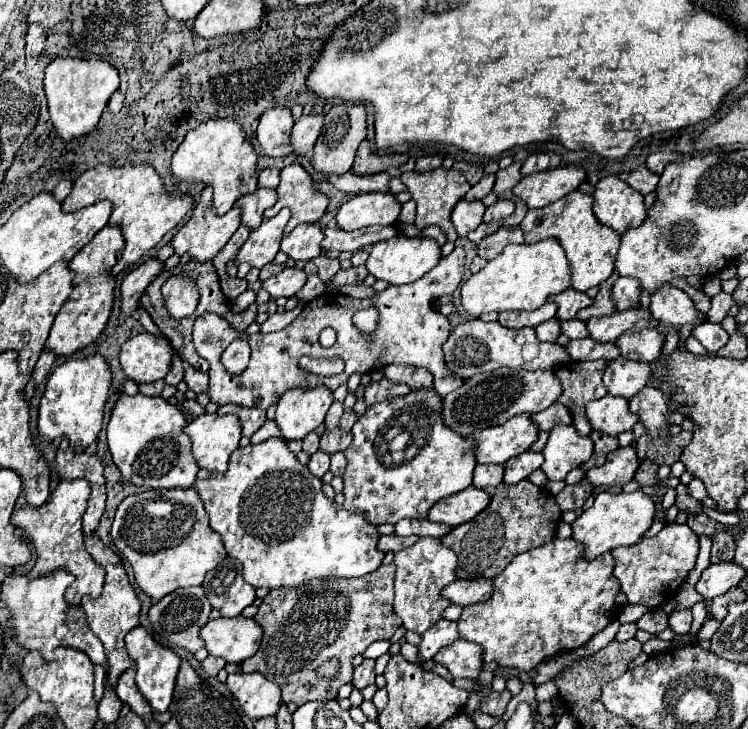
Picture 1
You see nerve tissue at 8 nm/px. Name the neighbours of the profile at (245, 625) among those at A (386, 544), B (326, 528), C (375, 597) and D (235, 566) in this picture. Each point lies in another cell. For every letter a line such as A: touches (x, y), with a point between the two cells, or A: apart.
A: apart
B: apart
C: touches (260, 642)
D: touches (231, 616)

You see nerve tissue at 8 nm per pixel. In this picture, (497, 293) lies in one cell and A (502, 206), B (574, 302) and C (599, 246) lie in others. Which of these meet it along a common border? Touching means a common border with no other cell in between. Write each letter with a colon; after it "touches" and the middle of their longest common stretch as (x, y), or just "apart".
A: apart
B: touches (558, 294)
C: touches (562, 249)

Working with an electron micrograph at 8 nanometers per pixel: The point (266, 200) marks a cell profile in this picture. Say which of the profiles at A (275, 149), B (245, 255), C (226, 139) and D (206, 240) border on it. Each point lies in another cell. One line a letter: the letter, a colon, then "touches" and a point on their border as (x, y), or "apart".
A: apart
B: touches (258, 226)
C: touches (244, 195)
D: touches (241, 212)

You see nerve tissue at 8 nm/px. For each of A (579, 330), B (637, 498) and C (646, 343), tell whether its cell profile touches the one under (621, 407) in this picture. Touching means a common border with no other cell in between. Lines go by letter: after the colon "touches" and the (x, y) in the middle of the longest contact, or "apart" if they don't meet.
A: apart
B: apart
C: apart

